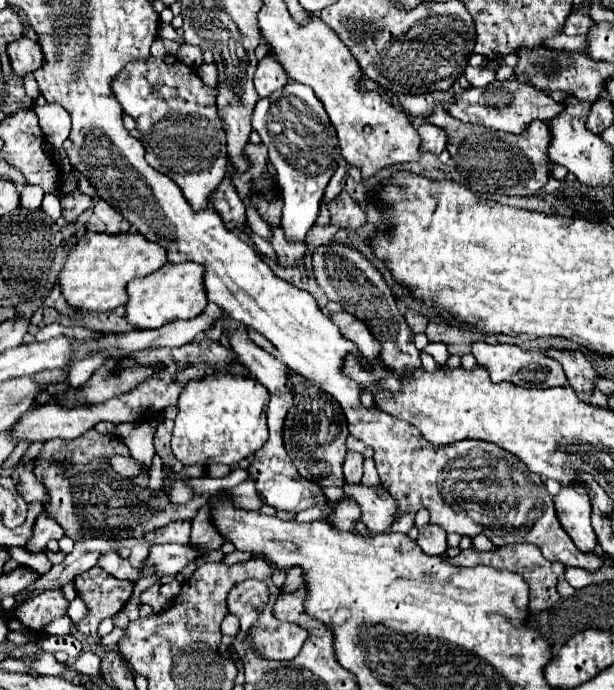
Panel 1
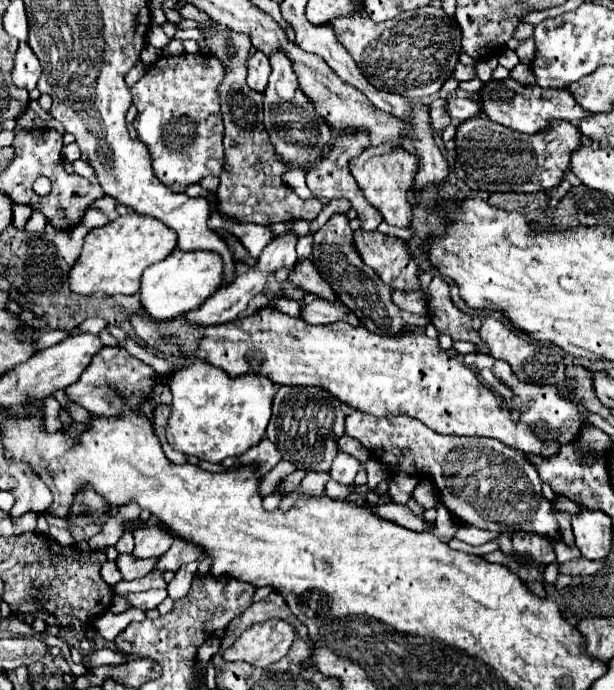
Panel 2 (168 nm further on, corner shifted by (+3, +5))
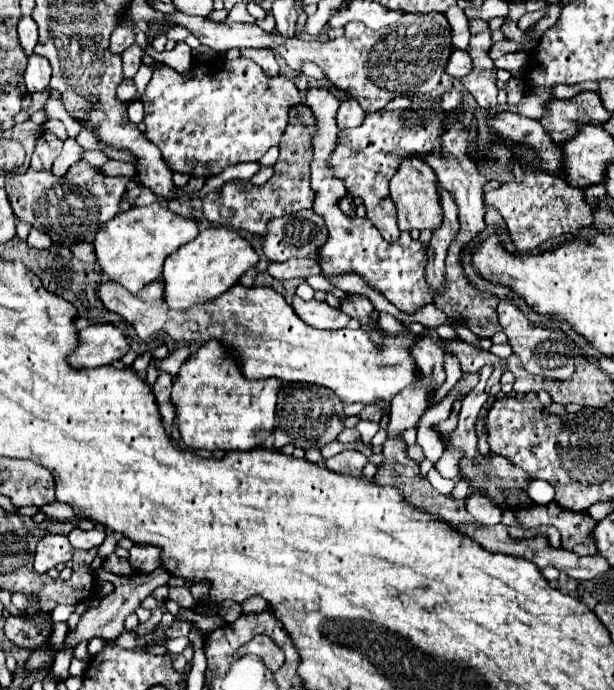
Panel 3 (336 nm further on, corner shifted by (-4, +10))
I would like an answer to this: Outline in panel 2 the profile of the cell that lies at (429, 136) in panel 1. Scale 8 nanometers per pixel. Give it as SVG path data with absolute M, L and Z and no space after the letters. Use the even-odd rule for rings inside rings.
M437 98L437 100L433 100L431 104L429 104L429 116L431 116L431 128L433 130L443 130L443 128L447 128L449 126L449 122L451 122L451 118L447 118L447 114L445 114L445 110L443 110L443 100L441 98Z

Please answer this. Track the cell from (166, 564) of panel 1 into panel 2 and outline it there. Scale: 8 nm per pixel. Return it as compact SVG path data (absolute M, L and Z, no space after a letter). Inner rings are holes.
M121 554L121 556L115 560L115 564L117 564L117 568L121 570L123 580L135 580L135 578L147 576L147 574L155 568L157 558L139 560L139 558L135 558L133 554Z

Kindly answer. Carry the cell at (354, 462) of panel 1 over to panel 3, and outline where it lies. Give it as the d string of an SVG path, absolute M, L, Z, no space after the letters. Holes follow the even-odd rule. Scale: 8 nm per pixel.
M342 451L336 457L330 457L324 461L326 467L334 473L342 473L342 475L352 475L352 477L360 477L364 465L368 463L366 455L360 451Z

